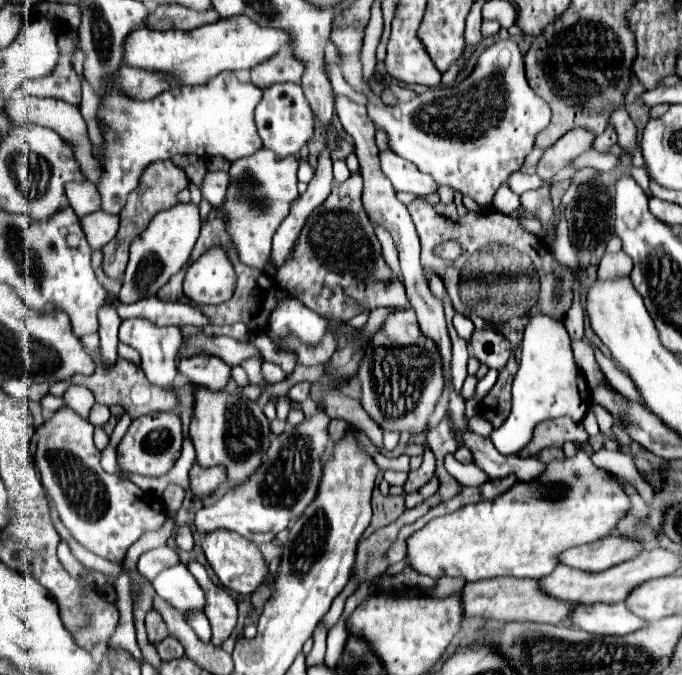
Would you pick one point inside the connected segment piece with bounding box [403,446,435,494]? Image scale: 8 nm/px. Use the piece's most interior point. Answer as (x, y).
(417, 478)

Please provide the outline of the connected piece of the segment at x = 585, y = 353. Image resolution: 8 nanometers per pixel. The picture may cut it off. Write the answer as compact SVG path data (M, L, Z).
M583 340L573 342L573 354L575 354L575 362L579 366L579 370L583 372L585 380L589 386L607 386L605 374L601 372L597 360L595 360L595 352L591 350L591 346Z

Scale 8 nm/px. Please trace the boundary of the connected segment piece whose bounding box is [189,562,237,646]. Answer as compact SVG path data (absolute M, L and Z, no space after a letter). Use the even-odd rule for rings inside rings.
M191 562L189 572L195 576L199 586L207 594L205 616L209 618L211 628L213 628L213 640L211 642L215 646L221 646L231 636L231 632L237 624L237 602L231 598L231 594L225 588L215 586L211 582L211 578L207 576L207 570L199 562Z

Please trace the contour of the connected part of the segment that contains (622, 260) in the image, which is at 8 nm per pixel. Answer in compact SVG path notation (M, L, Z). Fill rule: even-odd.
M619 250L615 254L605 252L605 256L599 262L599 278L609 280L609 278L617 278L617 276L627 276L627 274L631 274L631 268L633 268L633 260L623 250Z

